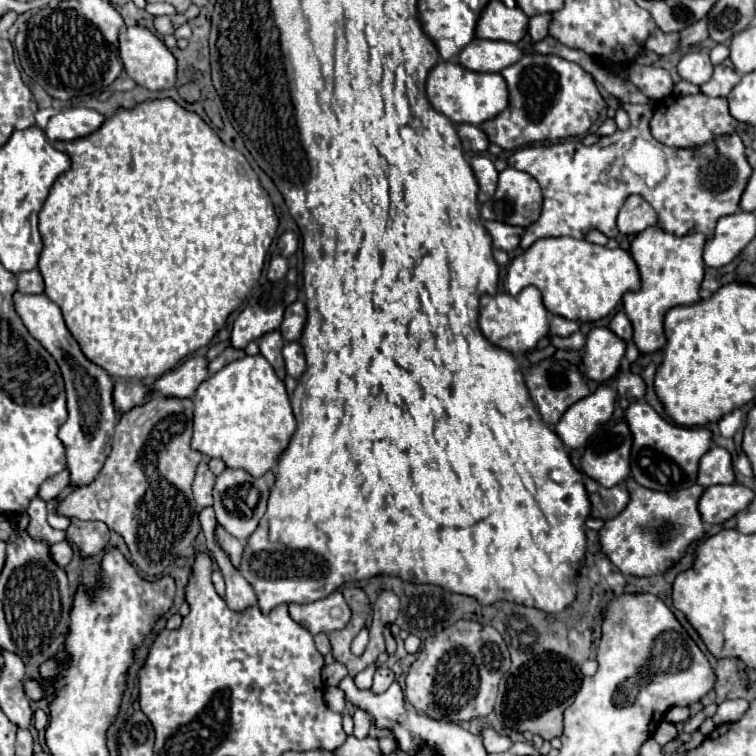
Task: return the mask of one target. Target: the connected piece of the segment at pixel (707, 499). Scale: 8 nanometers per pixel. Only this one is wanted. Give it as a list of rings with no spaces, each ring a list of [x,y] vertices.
[[[741,483],[731,485],[711,485],[699,497],[701,519],[709,525],[725,523],[739,511],[747,509],[753,499],[753,491]]]

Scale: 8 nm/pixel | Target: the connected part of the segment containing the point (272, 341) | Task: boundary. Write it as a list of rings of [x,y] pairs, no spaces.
[[[279,331],[265,333],[261,339],[257,339],[257,345],[261,349],[261,355],[273,365],[277,377],[285,379],[285,363],[283,363],[283,355],[281,355],[281,349],[283,349],[285,341],[283,341],[281,333]]]

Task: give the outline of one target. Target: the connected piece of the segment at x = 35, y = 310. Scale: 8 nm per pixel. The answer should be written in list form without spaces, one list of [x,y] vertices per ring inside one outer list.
[[[15,291],[13,305],[23,325],[27,325],[27,331],[31,333],[31,337],[35,337],[55,357],[61,369],[61,375],[65,379],[65,389],[67,389],[69,419],[61,425],[59,439],[65,447],[69,485],[71,487],[89,485],[91,481],[95,481],[95,477],[99,475],[107,459],[107,445],[117,421],[117,413],[111,401],[113,381],[101,367],[97,367],[83,355],[83,351],[79,349],[77,341],[73,339],[73,335],[69,333],[63,321],[61,309],[53,301],[49,301],[45,295],[25,295]]]

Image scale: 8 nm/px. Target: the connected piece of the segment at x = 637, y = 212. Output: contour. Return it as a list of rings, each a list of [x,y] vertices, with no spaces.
[[[631,195],[631,197],[627,197],[625,205],[619,211],[617,225],[619,225],[621,233],[625,233],[625,235],[633,233],[635,235],[635,233],[641,233],[643,229],[647,229],[651,225],[657,225],[657,213],[649,203],[643,201],[643,197]]]

